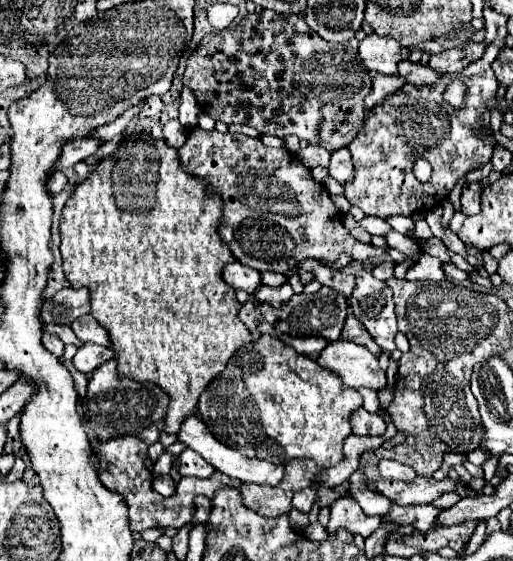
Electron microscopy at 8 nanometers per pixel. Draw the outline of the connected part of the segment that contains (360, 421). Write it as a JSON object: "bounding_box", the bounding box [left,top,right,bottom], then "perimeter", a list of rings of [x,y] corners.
{"bounding_box":[351,408,387,436],"perimeter":[[[359,408],[351,416],[353,434],[359,436],[383,436],[387,430],[385,420],[379,414],[369,414],[365,408]]]}

